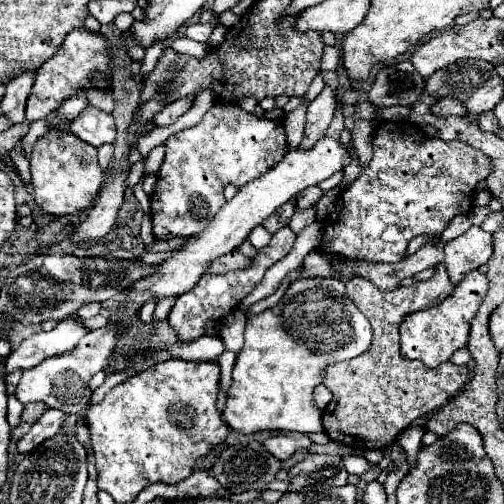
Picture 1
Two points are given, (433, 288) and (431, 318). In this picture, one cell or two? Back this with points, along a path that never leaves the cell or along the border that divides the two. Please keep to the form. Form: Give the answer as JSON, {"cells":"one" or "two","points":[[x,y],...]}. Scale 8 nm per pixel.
{"cells":"two","points":[[401,344],[400,325],[402,321],[411,312],[423,311],[444,301],[446,297],[452,294],[455,284]]}

